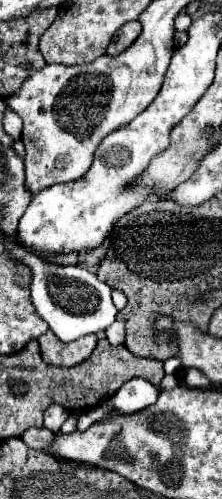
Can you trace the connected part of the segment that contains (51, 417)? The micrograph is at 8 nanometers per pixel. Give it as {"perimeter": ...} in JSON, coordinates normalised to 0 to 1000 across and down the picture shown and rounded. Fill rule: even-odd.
{"perimeter":[[[234,810],[207,826],[198,826],[198,854],[225,858],[234,866],[261,866],[270,862],[270,850],[306,838],[306,822],[279,818],[279,814],[252,814]]]}

